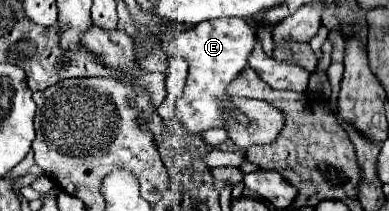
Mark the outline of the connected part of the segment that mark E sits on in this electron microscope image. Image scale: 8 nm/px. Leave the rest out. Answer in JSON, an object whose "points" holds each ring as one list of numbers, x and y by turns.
{"points":[[220,17,198,23,190,31,180,31,172,43,164,45,168,63,174,57,188,61,188,79,182,91,176,91,176,113,180,123,190,133,202,133,210,127,226,125,224,103,228,99,228,85,248,67,248,59,256,47,256,31,242,17]]}

